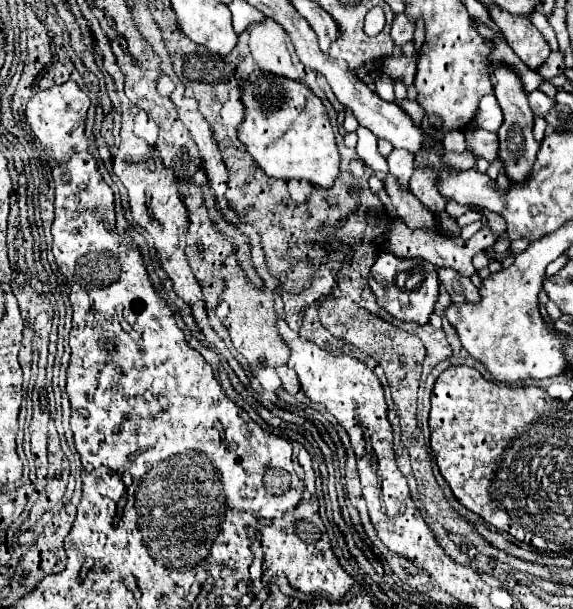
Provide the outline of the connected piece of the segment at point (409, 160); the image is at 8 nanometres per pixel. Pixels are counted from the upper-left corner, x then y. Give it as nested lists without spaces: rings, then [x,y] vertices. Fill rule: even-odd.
[[[394,150],[388,156],[388,166],[390,166],[390,174],[396,176],[398,182],[406,186],[406,190],[410,190],[410,176],[416,170],[414,154],[410,154],[408,150]]]

